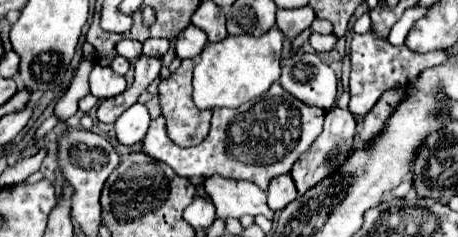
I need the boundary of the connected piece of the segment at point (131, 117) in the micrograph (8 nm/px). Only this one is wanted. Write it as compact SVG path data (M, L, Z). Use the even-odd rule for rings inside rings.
M133 104L117 122L115 122L115 134L119 144L123 146L135 146L139 144L149 128L149 112L143 104Z

